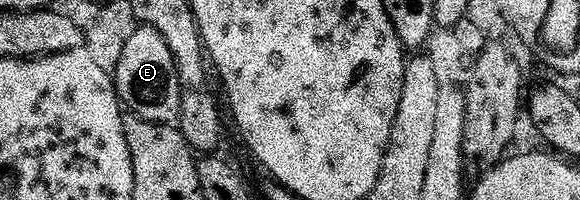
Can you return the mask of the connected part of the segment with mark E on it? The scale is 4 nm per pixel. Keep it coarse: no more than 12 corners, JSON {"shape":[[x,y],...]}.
{"shape":[[142,25],[113,68],[120,101],[162,124],[183,89],[168,43]]}

